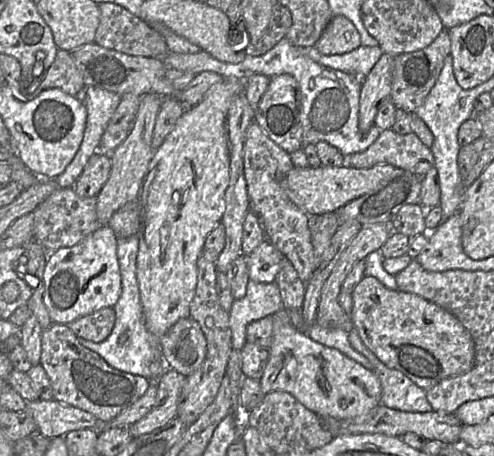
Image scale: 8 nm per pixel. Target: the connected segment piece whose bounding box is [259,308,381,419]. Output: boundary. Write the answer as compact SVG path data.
M285 308L273 314L269 352L269 362L259 380L264 394L287 392L320 417L337 419L364 415L380 404L381 383L377 375L339 350L324 346L297 329Z

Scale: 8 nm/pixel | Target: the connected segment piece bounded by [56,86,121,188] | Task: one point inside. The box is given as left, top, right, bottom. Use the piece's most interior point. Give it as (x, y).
(101, 104)

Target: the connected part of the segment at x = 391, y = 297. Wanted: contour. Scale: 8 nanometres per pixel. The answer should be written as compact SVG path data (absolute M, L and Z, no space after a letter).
M365 275L354 288L352 299L353 306L349 316L353 323L354 329L358 332L365 346L371 350L388 368L400 371L423 390L432 388L444 379L464 374L472 368L475 359L475 345L472 336L470 332L464 327L464 325L446 309L416 294L403 292L400 290L390 290L377 278L367 275Z

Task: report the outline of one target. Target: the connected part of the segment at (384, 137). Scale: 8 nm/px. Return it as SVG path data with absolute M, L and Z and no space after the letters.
M392 129L382 130L376 141L366 150L344 157L345 165L343 166L369 168L377 164L391 164L397 169L423 176L435 167L435 160L431 148L425 146L413 132L400 135Z

